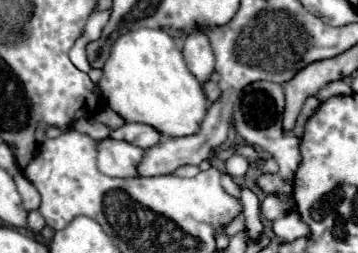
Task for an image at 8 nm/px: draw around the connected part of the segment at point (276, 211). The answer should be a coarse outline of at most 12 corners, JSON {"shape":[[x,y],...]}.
{"shape":[[266,196],[260,212],[268,220],[280,218],[290,204],[280,202],[276,196]]}

